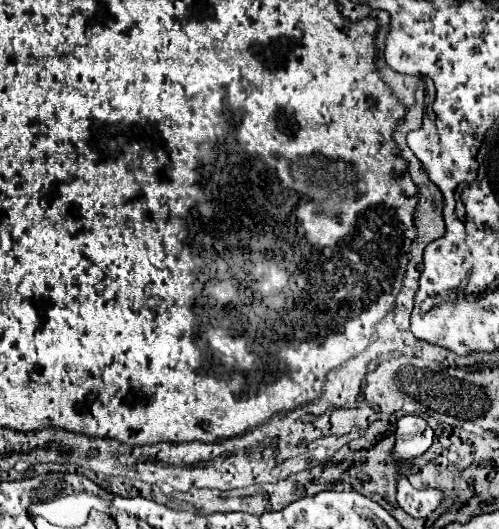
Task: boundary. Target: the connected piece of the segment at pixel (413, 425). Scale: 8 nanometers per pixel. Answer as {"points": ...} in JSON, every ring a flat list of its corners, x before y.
{"points":[[404,415,398,421,398,429,396,429,394,461,422,455,428,449,428,445,432,445,432,437,434,437,434,431,422,417]]}

